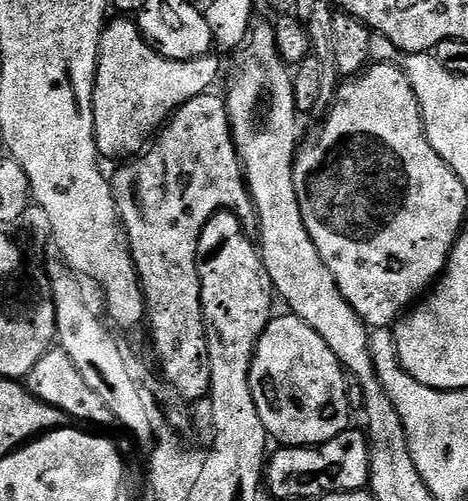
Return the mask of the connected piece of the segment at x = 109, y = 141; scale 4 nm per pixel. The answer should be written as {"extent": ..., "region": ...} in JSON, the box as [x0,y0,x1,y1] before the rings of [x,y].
{"extent":[93,20,221,163],"region":[[[110,20],[105,30],[101,32],[97,56],[97,78],[93,88],[93,138],[97,144],[98,154],[104,160],[106,157],[109,161],[121,163],[140,154],[150,144],[154,134],[177,112],[179,107],[183,107],[183,103],[208,93],[214,88],[213,84],[221,73],[221,61],[216,55],[190,61],[172,61],[156,53],[146,43],[137,29],[136,20],[117,20],[121,21]]]}

